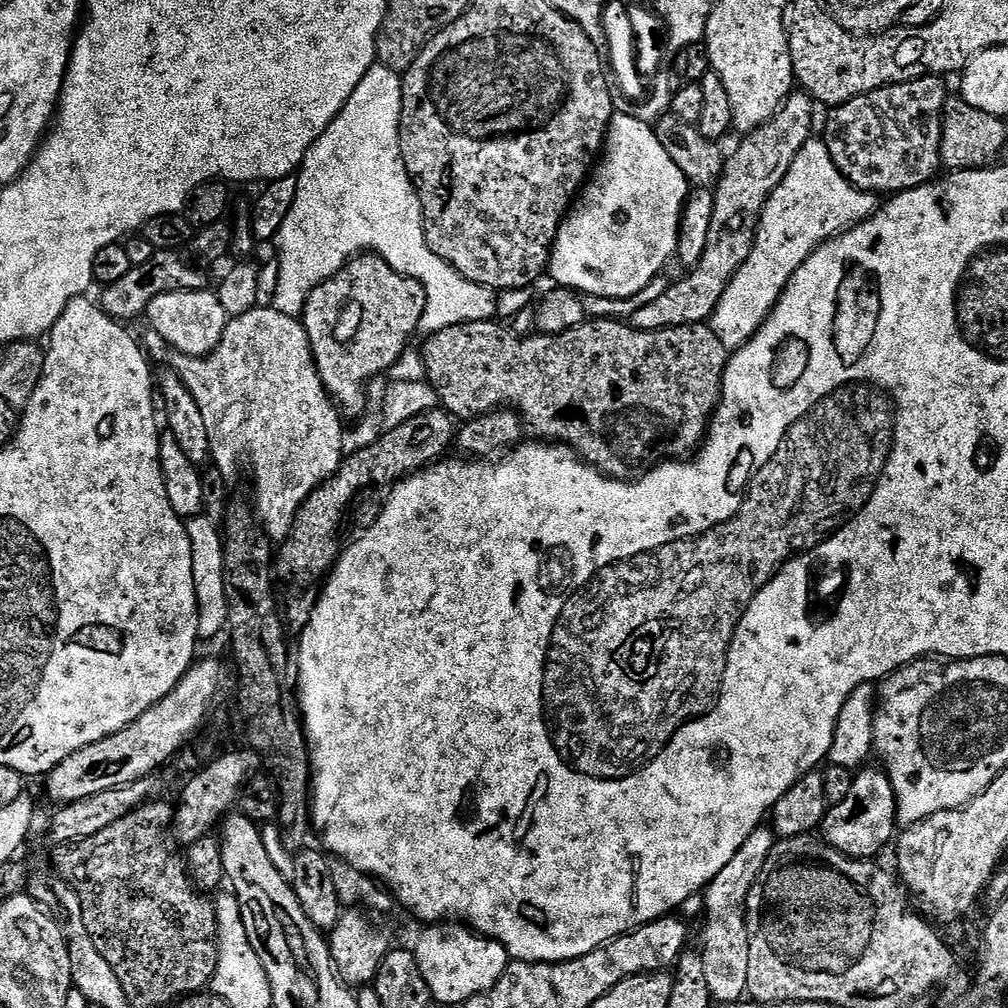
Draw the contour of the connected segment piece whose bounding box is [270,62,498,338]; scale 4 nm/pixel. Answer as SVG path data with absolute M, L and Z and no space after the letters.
M379 62L373 64L330 126L326 126L323 134L304 155L296 176L294 206L290 206L290 214L286 214L286 222L282 222L282 230L274 241L274 247L280 251L280 277L276 280L276 297L270 300L270 304L282 314L299 317L309 294L322 282L338 274L338 270L342 270L349 260L361 254L375 254L381 256L398 274L417 280L422 290L426 290L426 310L422 310L418 329L421 337L433 336L455 324L473 324L497 315L497 289L470 282L458 274L454 266L438 258L426 242L422 206L416 187L408 177L400 149L403 85L401 73Z

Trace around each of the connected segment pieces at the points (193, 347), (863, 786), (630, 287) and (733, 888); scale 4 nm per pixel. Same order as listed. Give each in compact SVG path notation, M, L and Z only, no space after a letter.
M212 290L158 294L146 313L147 327L157 332L173 353L182 356L210 355L222 338L229 319L226 310L222 310L222 302Z
M882 770L855 773L850 794L846 799L831 805L822 825L822 838L832 848L856 860L872 860L884 847L893 843L898 832L896 795L890 778Z
M613 115L604 134L604 147L586 183L581 187L570 211L565 215L552 243L547 271L561 289L587 296L608 299L630 299L655 281L676 254L680 216L688 199L688 180L674 166L670 154L658 142L651 123L632 116Z
M761 826L742 844L738 853L730 858L726 864L705 888L704 906L706 908L706 922L704 924L704 948L700 952L702 966L706 970L706 986L710 986L710 994L717 1005L735 1005L737 1000L745 999L748 990L748 975L750 974L750 942L748 941L747 904L749 892L757 881L758 874L766 864L766 858L776 841L771 827Z

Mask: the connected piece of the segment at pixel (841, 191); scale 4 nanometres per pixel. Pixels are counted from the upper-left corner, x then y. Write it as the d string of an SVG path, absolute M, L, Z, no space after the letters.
M813 138L808 140L798 150L786 178L770 194L766 206L760 215L760 227L756 229L756 241L750 258L746 258L744 265L734 274L730 286L726 286L726 294L722 294L722 302L714 310L710 321L710 327L714 334L729 350L740 348L762 326L762 322L774 310L778 298L786 290L794 270L810 258L810 254L819 244L825 244L833 236L839 236L841 232L847 232L854 224L862 220L868 220L878 211L877 197L871 192L862 192L855 188L844 175L834 166L830 158L830 150L824 145L823 139Z

